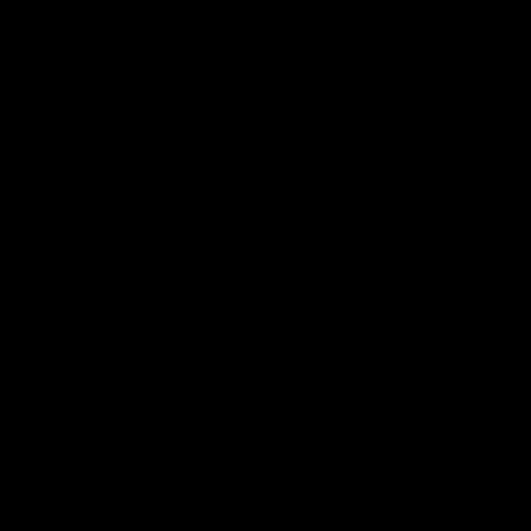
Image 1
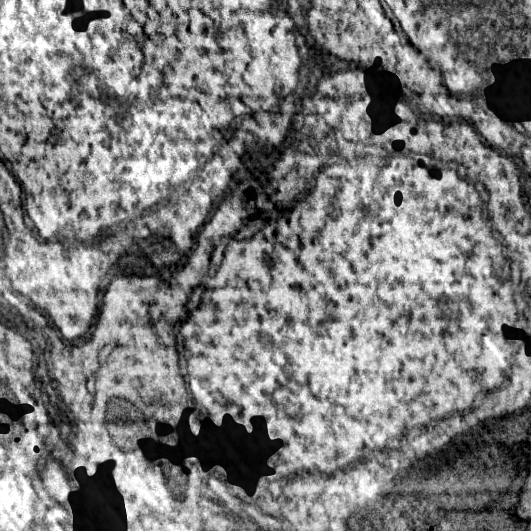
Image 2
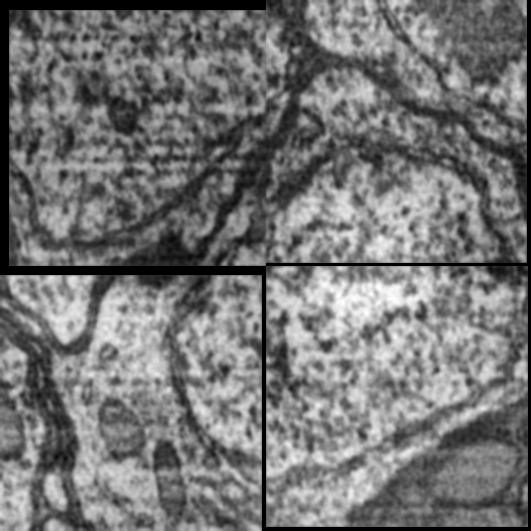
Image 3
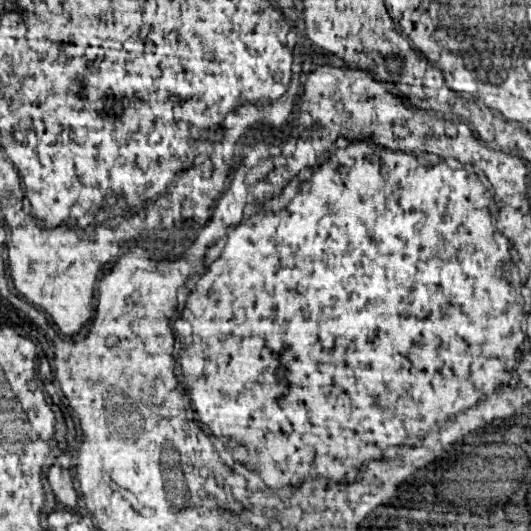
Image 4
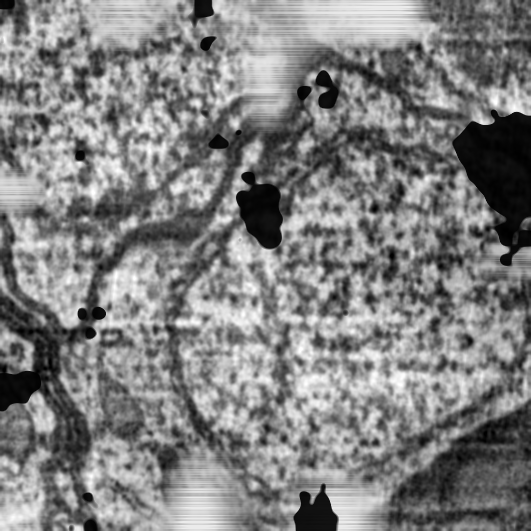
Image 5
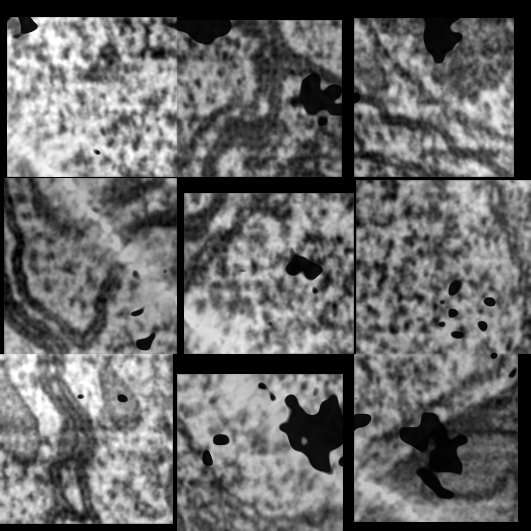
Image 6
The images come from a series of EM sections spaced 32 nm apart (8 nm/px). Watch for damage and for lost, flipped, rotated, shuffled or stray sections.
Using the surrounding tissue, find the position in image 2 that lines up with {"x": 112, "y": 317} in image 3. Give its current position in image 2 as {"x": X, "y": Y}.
{"x": 116, "y": 308}

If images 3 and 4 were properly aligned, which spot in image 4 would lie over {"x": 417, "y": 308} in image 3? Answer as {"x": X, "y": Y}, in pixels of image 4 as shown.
{"x": 420, "y": 313}

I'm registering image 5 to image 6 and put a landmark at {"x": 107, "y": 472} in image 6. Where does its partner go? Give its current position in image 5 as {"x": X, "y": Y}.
{"x": 104, "y": 473}

